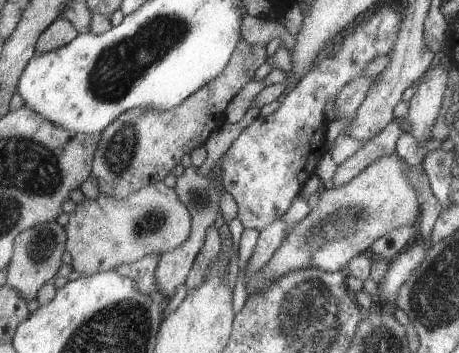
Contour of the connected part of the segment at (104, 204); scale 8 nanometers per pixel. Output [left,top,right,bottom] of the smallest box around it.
[65,182,192,276]

